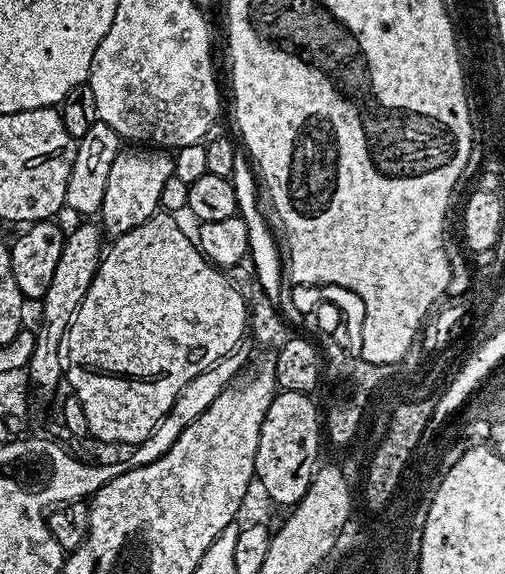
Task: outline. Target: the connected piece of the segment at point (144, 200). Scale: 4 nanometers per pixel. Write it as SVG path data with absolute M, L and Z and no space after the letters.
M149 147L123 149L111 165L107 192L99 212L102 230L114 239L149 220L158 212L163 186L172 175L173 158L168 152Z

